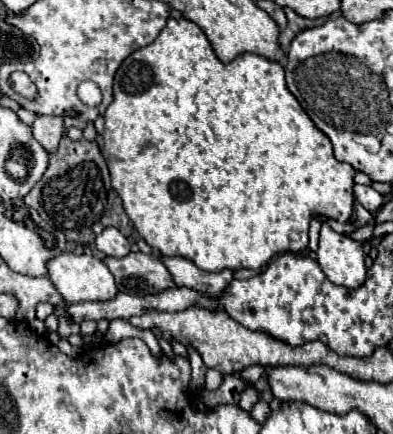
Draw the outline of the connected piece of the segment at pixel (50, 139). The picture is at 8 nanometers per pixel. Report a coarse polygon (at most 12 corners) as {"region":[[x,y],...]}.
{"region":[[36,116],[34,138],[48,150],[58,148],[64,122],[58,116]]}

